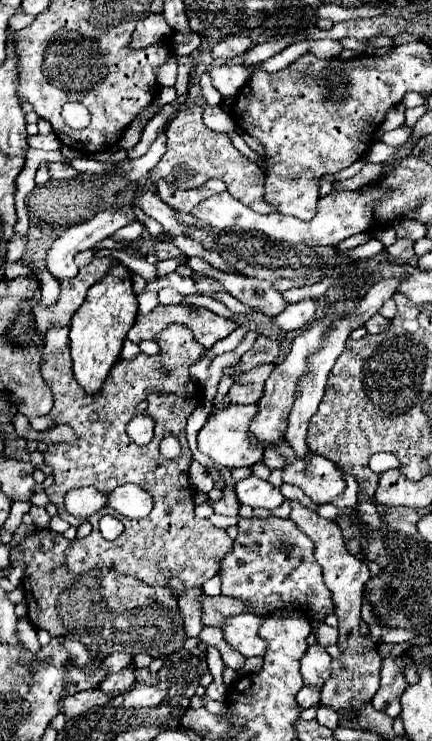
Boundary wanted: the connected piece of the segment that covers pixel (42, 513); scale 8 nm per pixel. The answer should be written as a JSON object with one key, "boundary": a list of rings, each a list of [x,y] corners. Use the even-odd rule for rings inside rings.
{"boundary":[[[32,506],[29,513],[33,517],[34,524],[39,528],[47,528],[49,526],[51,517],[44,507]]]}

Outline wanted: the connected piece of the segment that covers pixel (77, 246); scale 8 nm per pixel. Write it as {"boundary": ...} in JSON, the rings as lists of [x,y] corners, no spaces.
{"boundary":[[[106,210],[96,214],[92,220],[68,228],[60,238],[54,240],[48,254],[48,270],[56,280],[70,280],[78,274],[74,256],[80,250],[94,246],[96,242],[112,236],[122,226],[136,220],[134,210]]]}

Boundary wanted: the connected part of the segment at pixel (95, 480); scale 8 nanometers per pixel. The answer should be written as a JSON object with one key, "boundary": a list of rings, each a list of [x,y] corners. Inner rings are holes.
{"boundary":[[[182,324],[168,326],[154,340],[162,350],[160,354],[148,356],[140,352],[132,360],[120,358],[106,376],[104,386],[94,394],[88,394],[76,382],[68,348],[62,354],[46,354],[40,364],[40,372],[54,392],[54,408],[48,416],[52,416],[54,426],[66,424],[76,434],[74,442],[48,444],[44,462],[54,470],[54,484],[46,490],[46,494],[50,502],[56,504],[58,514],[70,524],[78,526],[82,524],[82,520],[68,514],[62,502],[68,490],[92,484],[108,496],[116,486],[122,486],[126,482],[140,486],[152,496],[154,508],[150,516],[132,520],[116,514],[116,510],[112,510],[110,506],[98,510],[94,516],[90,516],[90,524],[94,526],[92,534],[86,538],[76,538],[66,550],[68,572],[84,574],[94,568],[114,568],[116,572],[134,576],[148,586],[168,586],[168,580],[164,578],[164,570],[168,570],[172,576],[180,578],[186,588],[200,588],[206,580],[218,574],[220,558],[224,558],[224,554],[232,548],[232,538],[226,534],[226,530],[218,530],[208,520],[194,516],[196,492],[188,480],[192,452],[186,442],[186,420],[204,400],[202,388],[198,388],[198,382],[194,382],[194,378],[190,376],[190,366],[204,356],[206,348],[198,344],[192,330]],[[142,400],[148,402],[148,414],[156,420],[154,438],[148,446],[134,444],[126,434],[126,424],[130,422],[136,404]],[[166,434],[176,434],[180,438],[184,462],[172,462],[160,456],[158,442]],[[104,514],[116,516],[124,524],[124,532],[112,542],[104,540],[98,530],[98,520]]]}

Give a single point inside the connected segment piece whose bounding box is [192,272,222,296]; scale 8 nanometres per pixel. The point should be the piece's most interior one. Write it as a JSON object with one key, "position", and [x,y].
{"position":[207,286]}

